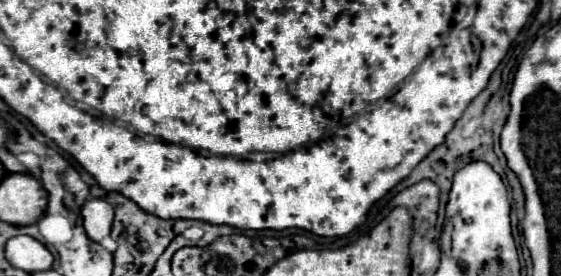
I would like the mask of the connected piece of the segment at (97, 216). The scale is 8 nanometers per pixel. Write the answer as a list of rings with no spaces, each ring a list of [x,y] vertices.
[[[88,198],[82,206],[82,222],[88,238],[94,242],[102,242],[112,228],[114,210],[112,206],[102,198]]]

